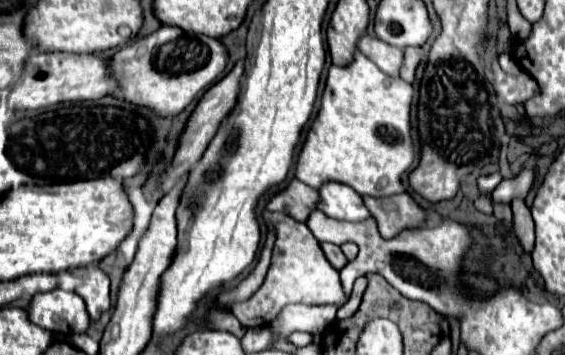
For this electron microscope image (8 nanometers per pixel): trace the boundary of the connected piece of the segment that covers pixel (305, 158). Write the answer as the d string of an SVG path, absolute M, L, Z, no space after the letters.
M360 51L348 67L332 65L318 117L296 163L296 179L316 191L324 183L336 181L370 197L404 193L402 175L420 153L420 143L412 133L415 122L410 117L416 95L410 83L388 77Z

